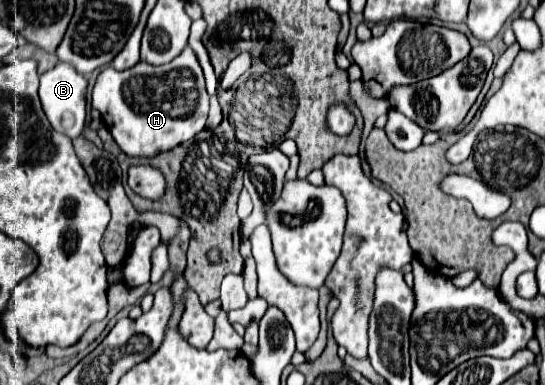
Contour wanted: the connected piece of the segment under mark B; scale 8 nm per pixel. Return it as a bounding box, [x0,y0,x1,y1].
[39,63,87,139]

